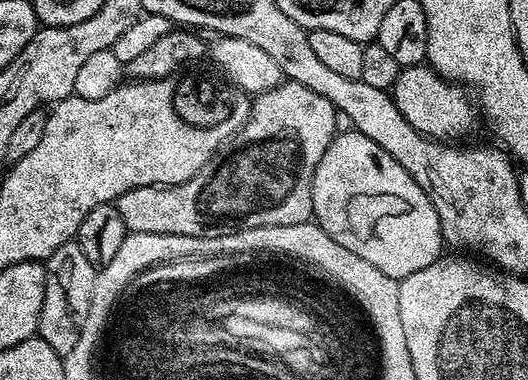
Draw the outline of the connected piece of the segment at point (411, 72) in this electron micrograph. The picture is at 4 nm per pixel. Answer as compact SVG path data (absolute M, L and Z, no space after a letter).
M424 64L401 69L392 89L399 111L416 130L429 138L447 142L465 139L462 137L468 135L474 128L478 112L467 94L469 93L462 86L441 77L435 70Z

